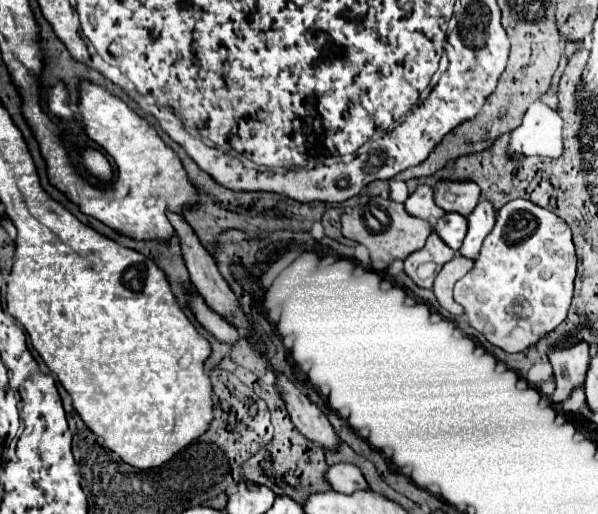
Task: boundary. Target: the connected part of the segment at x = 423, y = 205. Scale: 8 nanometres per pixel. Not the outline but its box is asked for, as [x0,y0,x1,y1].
[405,186,445,222]

